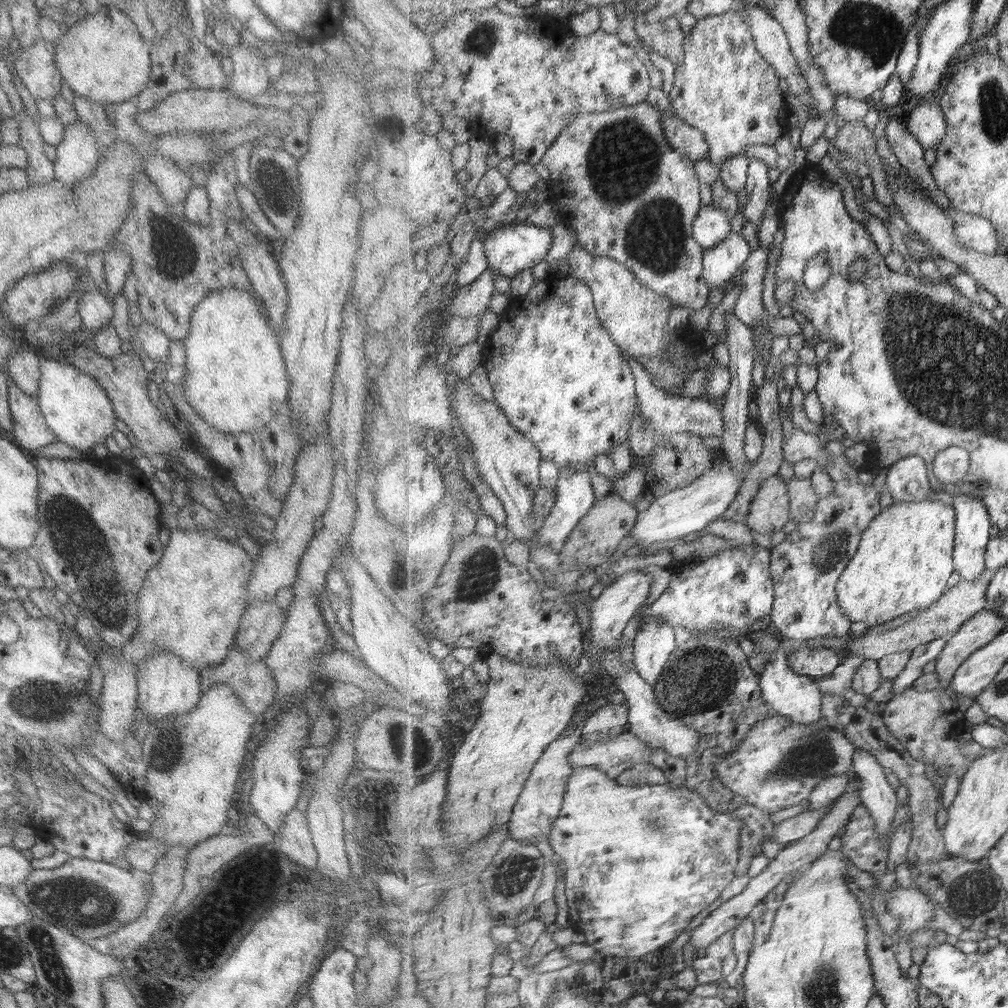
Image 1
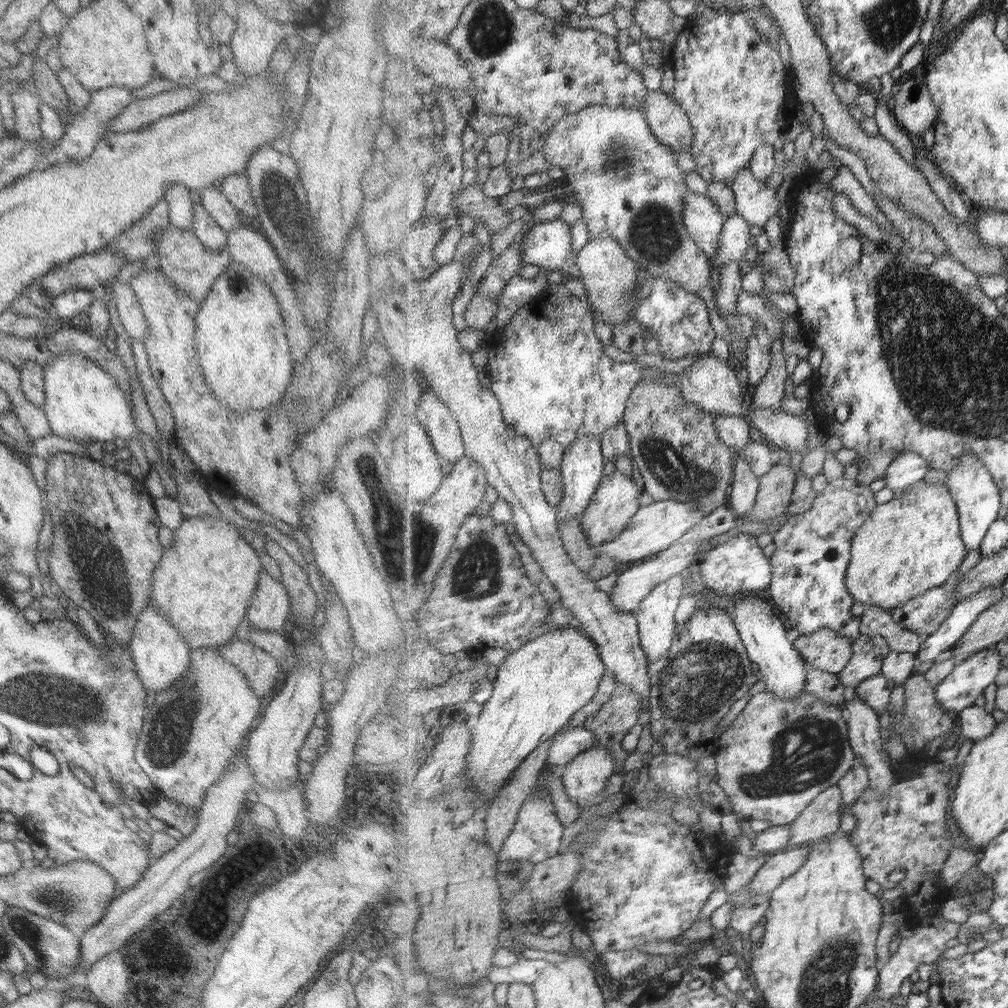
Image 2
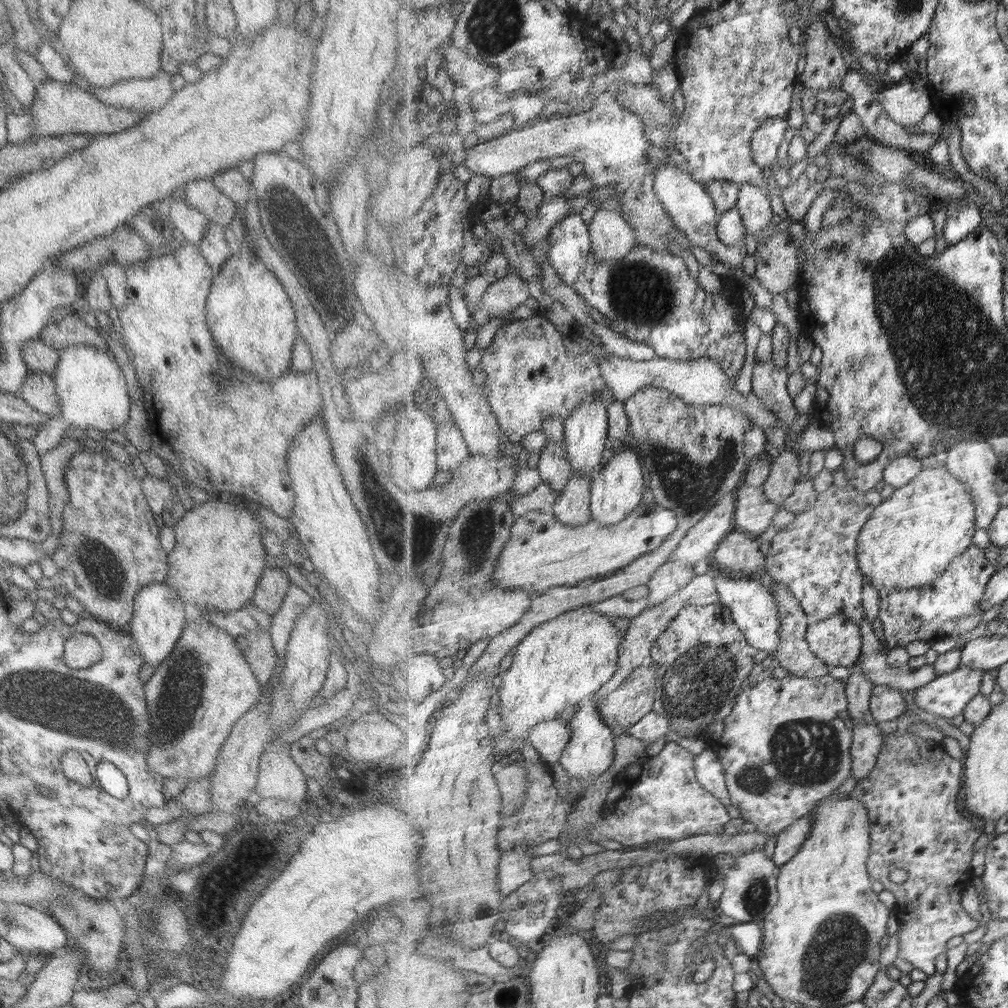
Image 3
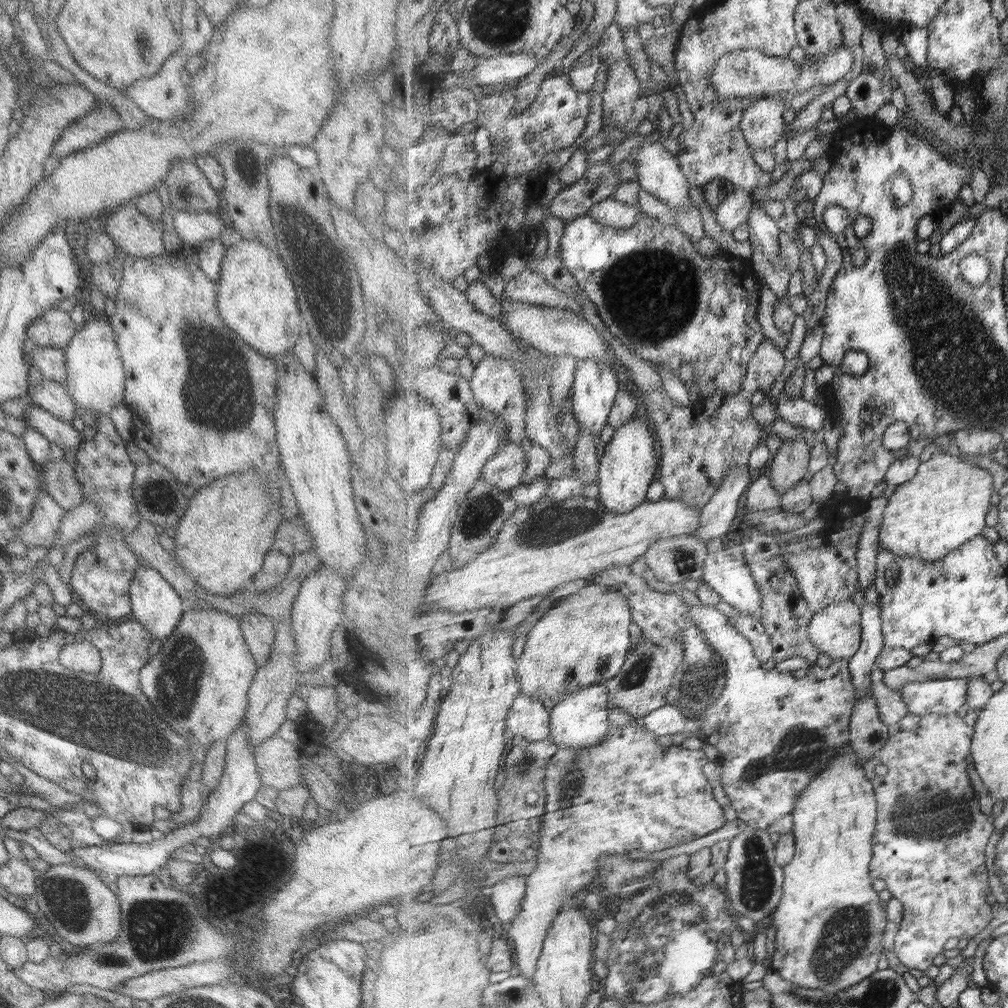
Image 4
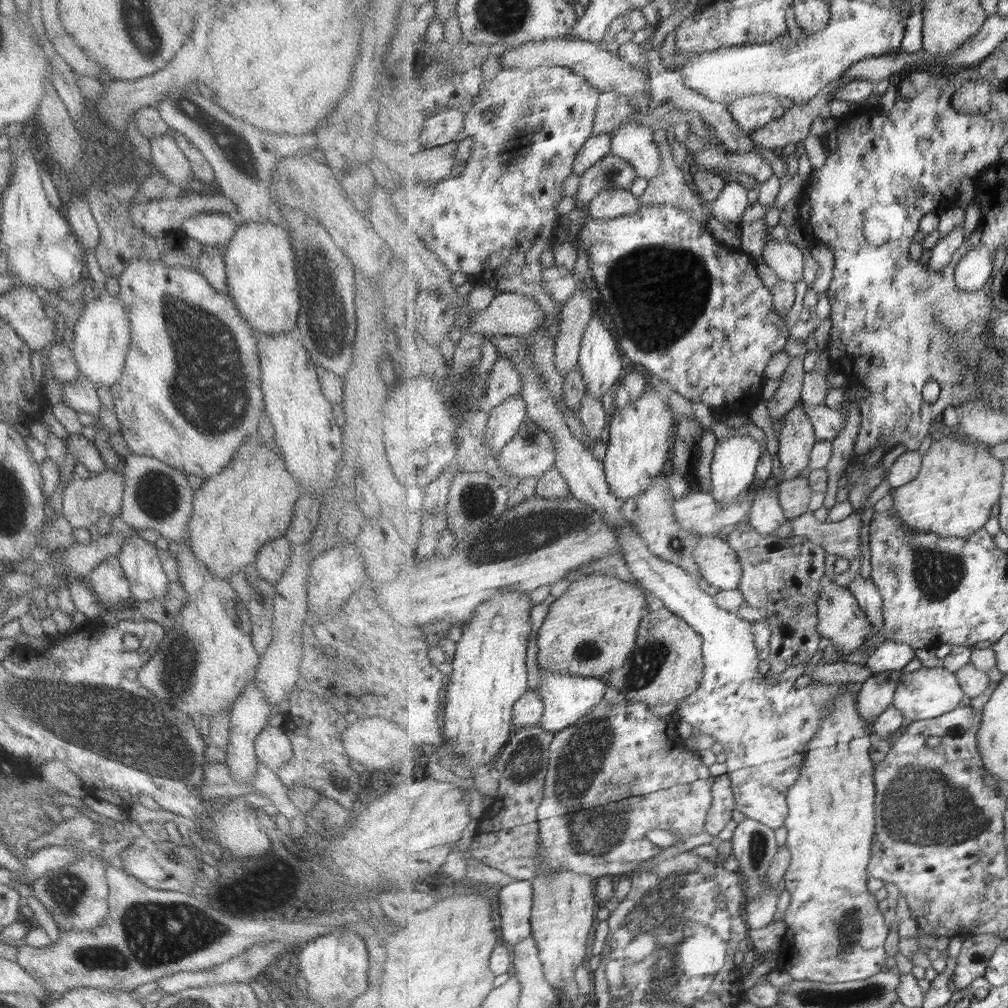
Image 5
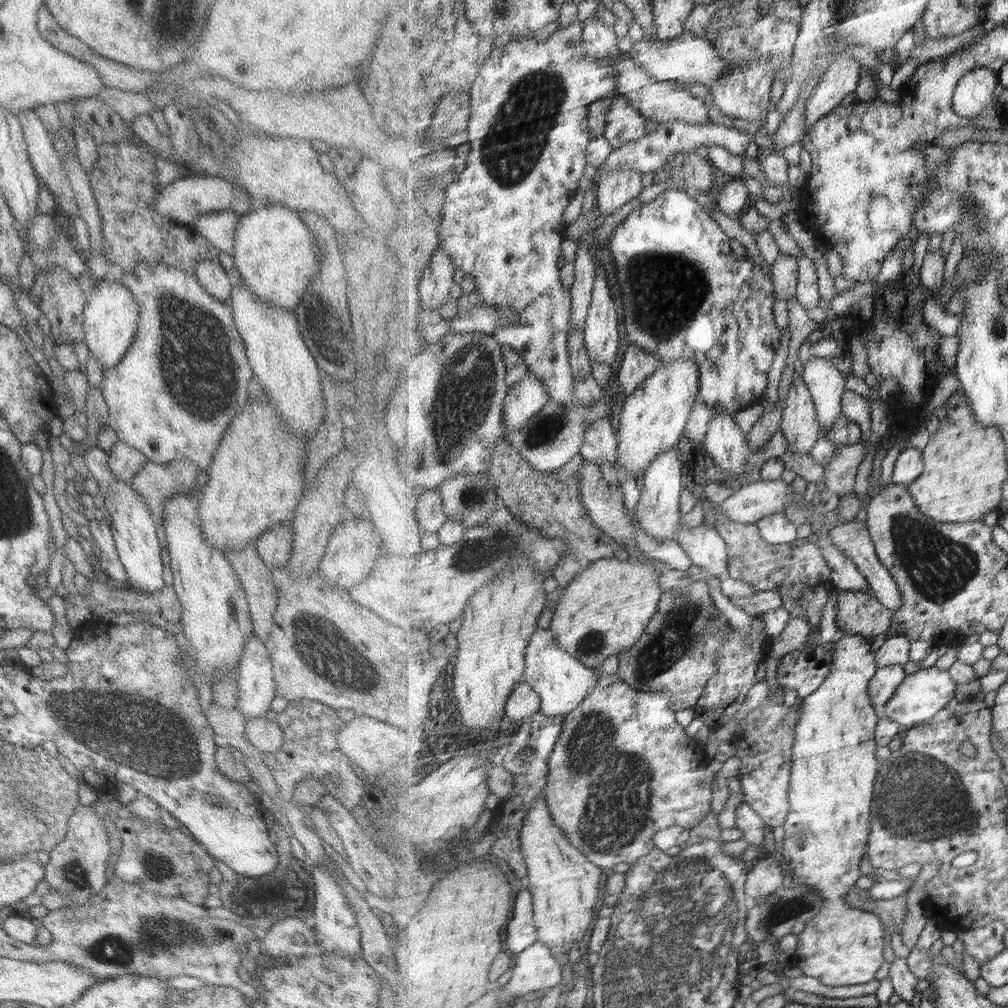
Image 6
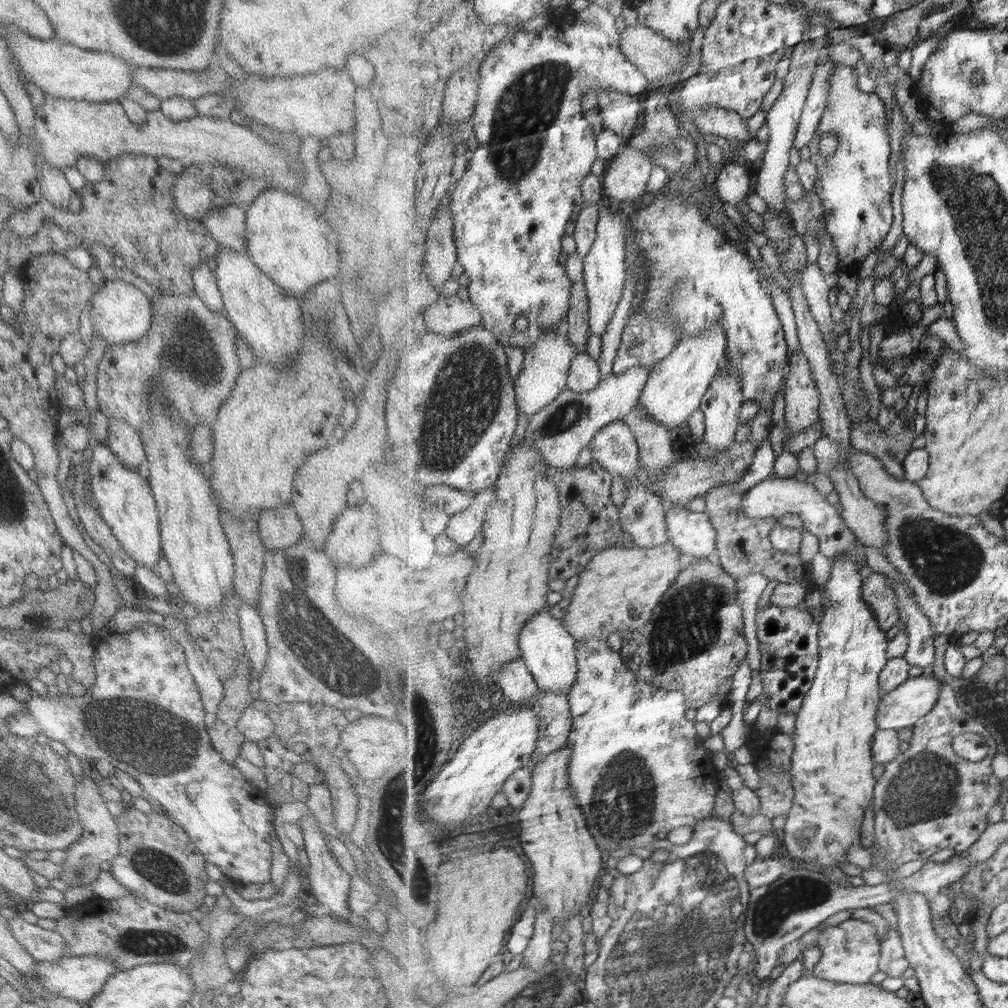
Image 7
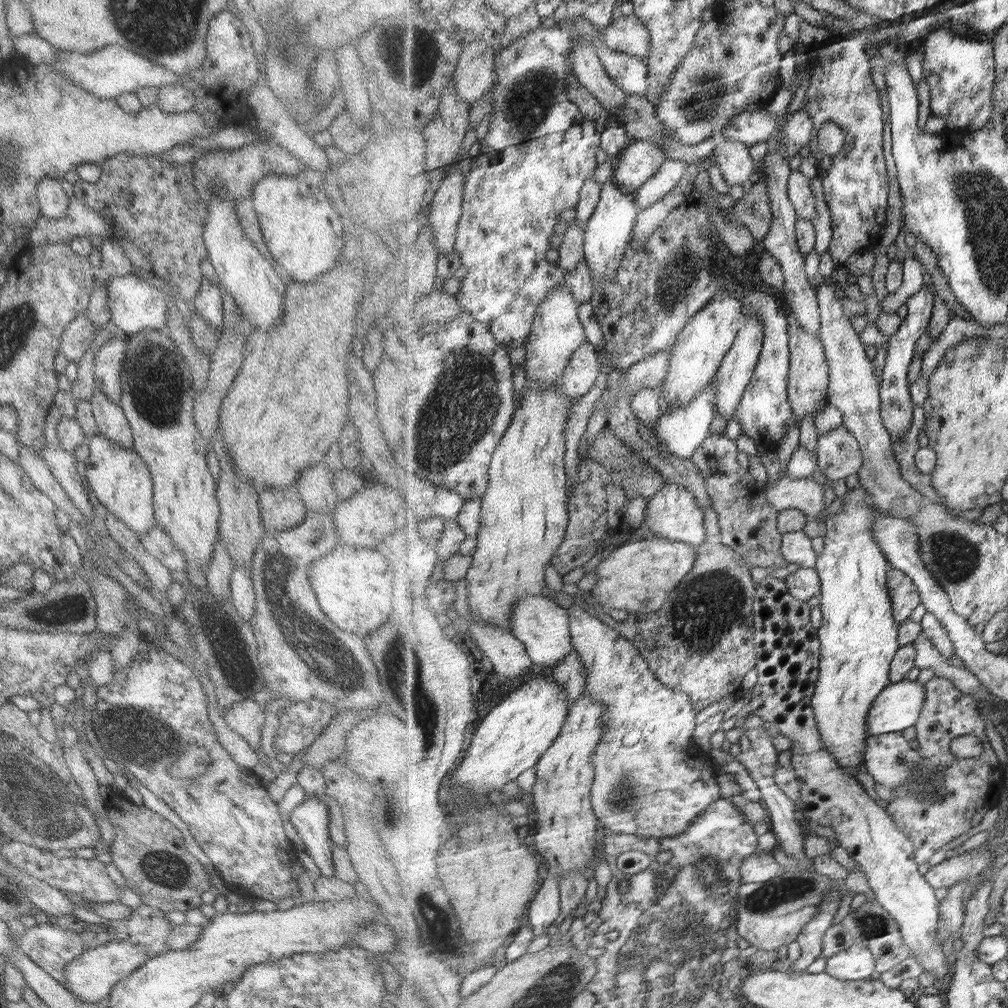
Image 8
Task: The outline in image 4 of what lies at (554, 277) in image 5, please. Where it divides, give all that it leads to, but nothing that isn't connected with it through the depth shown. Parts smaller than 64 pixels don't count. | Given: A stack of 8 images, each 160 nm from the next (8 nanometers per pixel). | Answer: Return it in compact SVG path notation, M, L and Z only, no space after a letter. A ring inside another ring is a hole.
M525 269L512 279L506 279L501 299L503 296L511 302L530 302L535 305L581 311L579 302L551 286L543 279L543 275L530 269Z

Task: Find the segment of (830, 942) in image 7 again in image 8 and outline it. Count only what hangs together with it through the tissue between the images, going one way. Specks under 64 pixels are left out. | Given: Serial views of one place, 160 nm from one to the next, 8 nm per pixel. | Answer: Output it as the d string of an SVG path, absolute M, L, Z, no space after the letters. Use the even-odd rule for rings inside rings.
M855 944L829 958L825 972L843 981L865 981L876 972L877 964L871 945Z

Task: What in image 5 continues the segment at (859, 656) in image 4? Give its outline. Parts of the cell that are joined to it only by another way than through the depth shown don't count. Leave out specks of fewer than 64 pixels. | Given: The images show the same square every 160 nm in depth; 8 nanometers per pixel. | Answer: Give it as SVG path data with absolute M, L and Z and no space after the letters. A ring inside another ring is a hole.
M859 574L848 584L847 588L852 590L863 611L869 615L869 622L872 624L872 634L884 628L884 601L877 585L871 579L862 578Z

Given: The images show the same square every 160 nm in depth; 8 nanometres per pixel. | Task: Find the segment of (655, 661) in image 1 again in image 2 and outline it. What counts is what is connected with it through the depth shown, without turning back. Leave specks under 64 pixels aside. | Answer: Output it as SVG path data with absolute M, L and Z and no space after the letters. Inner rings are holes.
M679 573L652 590L635 613L640 641L651 662L666 655L672 647L678 629L675 610L683 594L683 576Z

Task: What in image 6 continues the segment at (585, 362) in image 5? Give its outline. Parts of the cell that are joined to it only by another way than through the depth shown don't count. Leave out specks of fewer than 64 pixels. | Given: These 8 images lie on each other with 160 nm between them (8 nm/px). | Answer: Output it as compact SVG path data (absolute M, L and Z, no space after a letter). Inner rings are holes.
M603 264L596 265L597 277L594 293L584 328L585 344L593 363L602 362L613 366L619 354L619 312L617 302L607 286L607 276Z

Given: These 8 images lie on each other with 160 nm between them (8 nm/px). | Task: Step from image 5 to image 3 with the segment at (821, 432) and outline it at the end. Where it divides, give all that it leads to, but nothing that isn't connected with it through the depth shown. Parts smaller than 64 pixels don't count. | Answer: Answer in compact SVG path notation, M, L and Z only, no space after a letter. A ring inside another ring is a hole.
M757 363L753 366L751 380L752 392L763 401L769 411L780 416L785 429L801 414L788 389L789 377L775 363Z

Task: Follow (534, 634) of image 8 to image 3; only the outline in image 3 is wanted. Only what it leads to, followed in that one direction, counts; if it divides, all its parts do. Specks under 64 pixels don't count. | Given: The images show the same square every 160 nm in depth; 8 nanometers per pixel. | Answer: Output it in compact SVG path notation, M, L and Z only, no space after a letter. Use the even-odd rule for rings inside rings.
M596 695L592 698L580 702L579 710L575 716L570 720L570 727L572 728L572 737L563 751L563 757L560 760L562 768L567 774L572 774L580 780L586 782L593 782L601 774L605 774L613 762L615 762L615 738L613 729L607 726L600 717L598 711L598 704L600 700Z

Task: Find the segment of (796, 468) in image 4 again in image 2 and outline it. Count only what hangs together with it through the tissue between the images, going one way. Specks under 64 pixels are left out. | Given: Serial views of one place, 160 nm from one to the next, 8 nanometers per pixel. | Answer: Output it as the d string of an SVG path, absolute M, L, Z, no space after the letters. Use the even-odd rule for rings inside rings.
M776 464L765 476L760 478L759 496L755 508L748 518L753 523L764 520L778 520L789 513L796 486L797 475L789 465Z

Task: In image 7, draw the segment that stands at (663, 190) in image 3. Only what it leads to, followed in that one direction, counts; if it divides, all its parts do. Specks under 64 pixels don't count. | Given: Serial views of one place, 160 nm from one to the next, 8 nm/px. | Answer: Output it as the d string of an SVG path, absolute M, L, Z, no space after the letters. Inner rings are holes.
M599 88L598 95L605 129L630 140L641 118L641 112L645 112L644 96L604 88Z

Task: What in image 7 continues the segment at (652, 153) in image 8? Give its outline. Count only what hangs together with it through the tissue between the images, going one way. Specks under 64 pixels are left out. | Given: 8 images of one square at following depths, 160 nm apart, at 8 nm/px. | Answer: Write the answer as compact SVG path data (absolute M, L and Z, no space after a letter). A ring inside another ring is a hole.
M627 144L603 172L601 186L604 201L621 204L648 194L648 182L655 166L651 154Z

